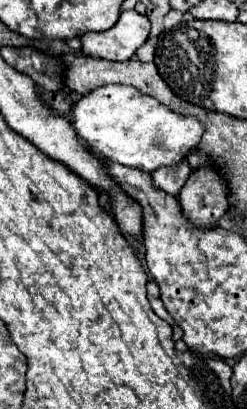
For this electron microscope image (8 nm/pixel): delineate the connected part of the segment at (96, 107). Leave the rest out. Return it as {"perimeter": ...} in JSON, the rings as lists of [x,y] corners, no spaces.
{"perimeter":[[[116,84],[84,94],[72,106],[72,116],[72,128],[96,154],[144,172],[154,172],[164,164],[176,164],[180,158],[188,156],[192,148],[196,148],[204,132],[196,118],[180,116],[156,98],[142,94],[132,86]]]}

